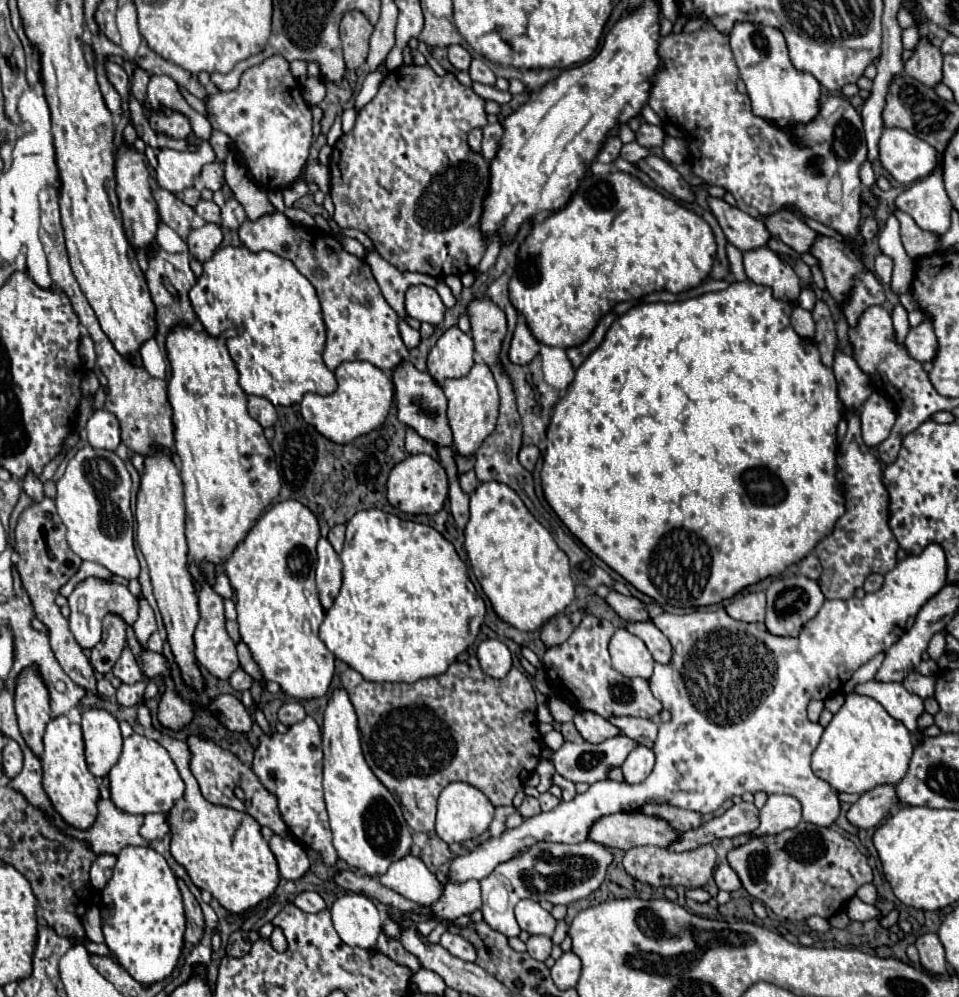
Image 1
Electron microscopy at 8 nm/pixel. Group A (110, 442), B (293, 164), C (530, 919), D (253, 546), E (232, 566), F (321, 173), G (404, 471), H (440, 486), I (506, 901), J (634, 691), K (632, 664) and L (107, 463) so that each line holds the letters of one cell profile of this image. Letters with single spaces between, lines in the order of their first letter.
A
B
C
D E
F
G H
I
J
K
L

